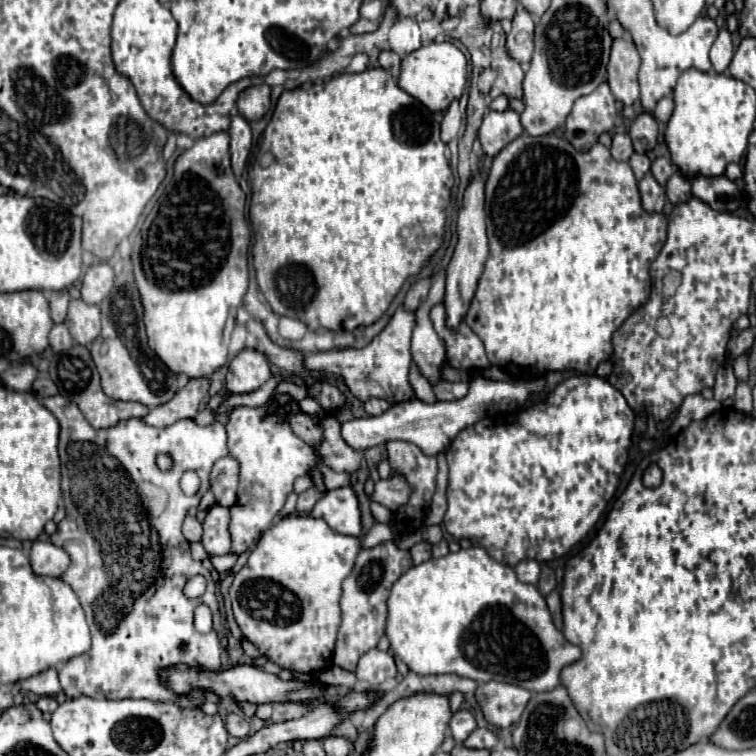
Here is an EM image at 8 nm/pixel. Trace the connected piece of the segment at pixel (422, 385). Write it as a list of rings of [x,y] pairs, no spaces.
[[[411,369],[411,381],[413,381],[413,389],[415,389],[415,397],[417,399],[429,399],[429,403],[437,403],[433,387],[415,369]]]

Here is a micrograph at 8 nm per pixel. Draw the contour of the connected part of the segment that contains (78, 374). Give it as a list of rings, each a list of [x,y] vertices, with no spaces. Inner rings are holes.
[[[75,345],[73,349],[65,351],[65,353],[57,353],[51,357],[51,365],[49,365],[49,377],[53,379],[53,383],[59,389],[59,395],[65,395],[69,401],[73,401],[81,413],[85,415],[85,419],[89,421],[89,425],[93,429],[107,429],[107,427],[115,427],[119,421],[125,419],[139,419],[143,417],[149,409],[141,403],[123,403],[123,401],[113,401],[111,397],[107,397],[101,391],[99,385],[99,373],[95,369],[95,363],[91,359],[91,353],[87,347],[83,345]]]

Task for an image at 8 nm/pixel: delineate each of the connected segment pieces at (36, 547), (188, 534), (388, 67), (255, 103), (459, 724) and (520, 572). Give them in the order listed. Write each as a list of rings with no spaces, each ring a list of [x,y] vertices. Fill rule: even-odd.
[[[35,541],[29,559],[35,575],[61,577],[61,573],[69,567],[69,555],[49,541]]]
[[[187,517],[185,523],[183,523],[183,535],[189,543],[195,543],[201,539],[201,533],[203,533],[203,527],[201,527],[201,521],[197,521],[195,517]]]
[[[383,51],[383,53],[379,55],[379,65],[381,65],[385,71],[389,71],[389,73],[393,75],[393,79],[397,81],[397,77],[399,77],[399,65],[401,65],[401,57],[399,57],[397,53],[393,53],[393,51]]]
[[[255,83],[251,85],[249,89],[241,91],[239,93],[239,99],[237,99],[237,109],[239,113],[247,119],[247,121],[257,121],[261,119],[269,107],[271,107],[271,87],[265,85],[265,83]]]
[[[459,709],[459,711],[451,717],[451,721],[449,721],[449,731],[451,731],[451,735],[453,735],[453,739],[455,739],[457,745],[461,745],[475,727],[477,727],[475,717],[473,717],[471,711],[467,711],[467,709]]]
[[[525,559],[525,561],[521,561],[521,563],[515,567],[515,571],[517,571],[517,577],[519,577],[521,581],[531,583],[531,585],[537,585],[537,581],[539,581],[539,563],[537,563],[537,561]]]

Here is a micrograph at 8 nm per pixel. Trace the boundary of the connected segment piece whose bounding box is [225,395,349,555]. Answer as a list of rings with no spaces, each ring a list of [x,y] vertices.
[[[271,395],[269,401],[261,407],[235,407],[229,413],[229,421],[225,425],[227,429],[227,447],[229,455],[237,459],[239,463],[239,491],[237,491],[237,503],[231,507],[231,553],[241,555],[245,553],[253,541],[273,525],[277,515],[281,513],[287,495],[293,491],[293,483],[297,477],[307,475],[311,471],[319,471],[323,475],[323,483],[327,491],[349,485],[349,475],[337,473],[331,467],[327,467],[307,445],[301,437],[297,437],[289,425],[289,417],[295,413],[301,413],[301,407],[297,401],[289,401],[283,407],[277,407],[277,411],[271,411],[273,401],[277,395]]]

